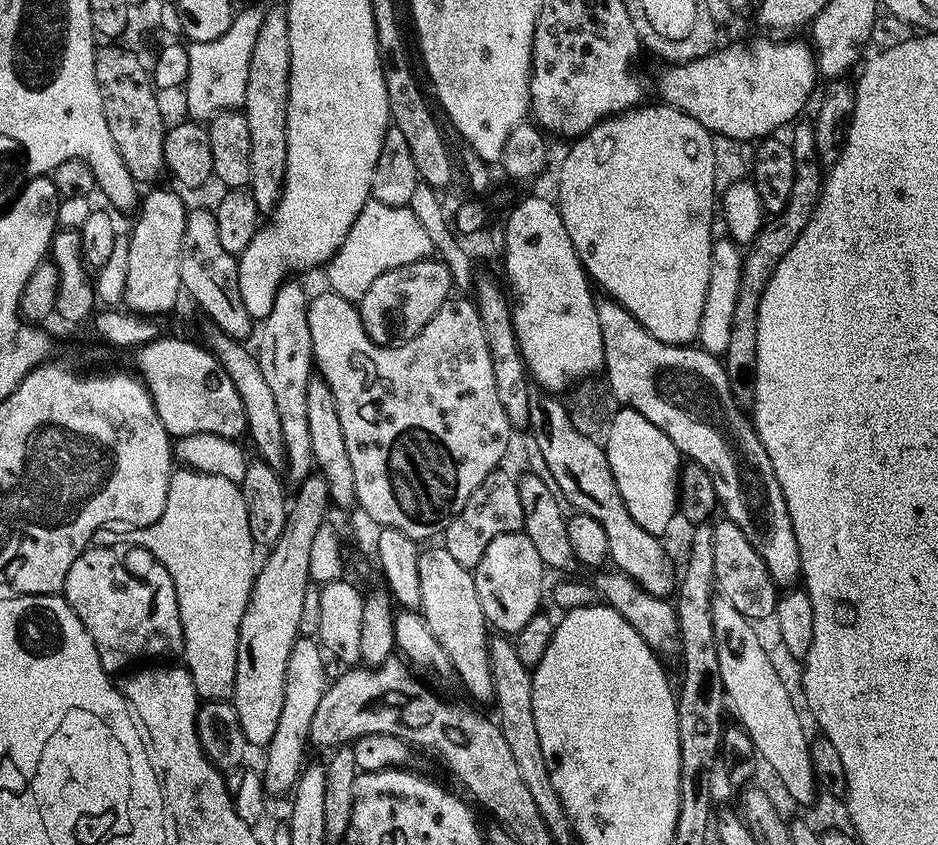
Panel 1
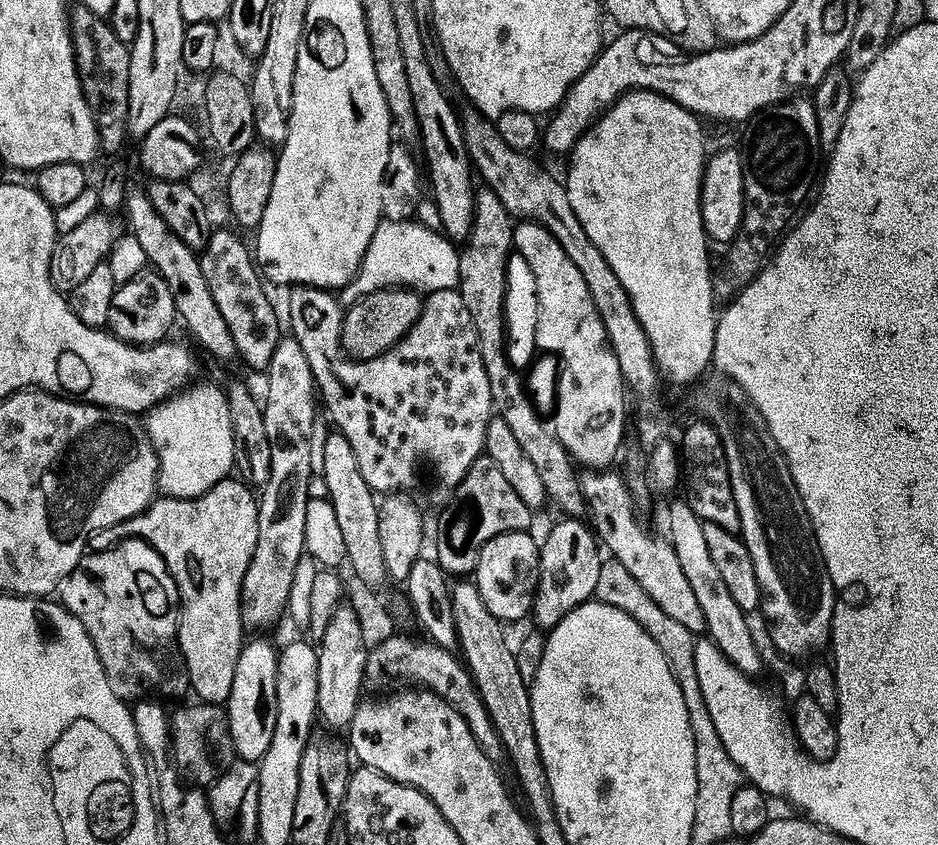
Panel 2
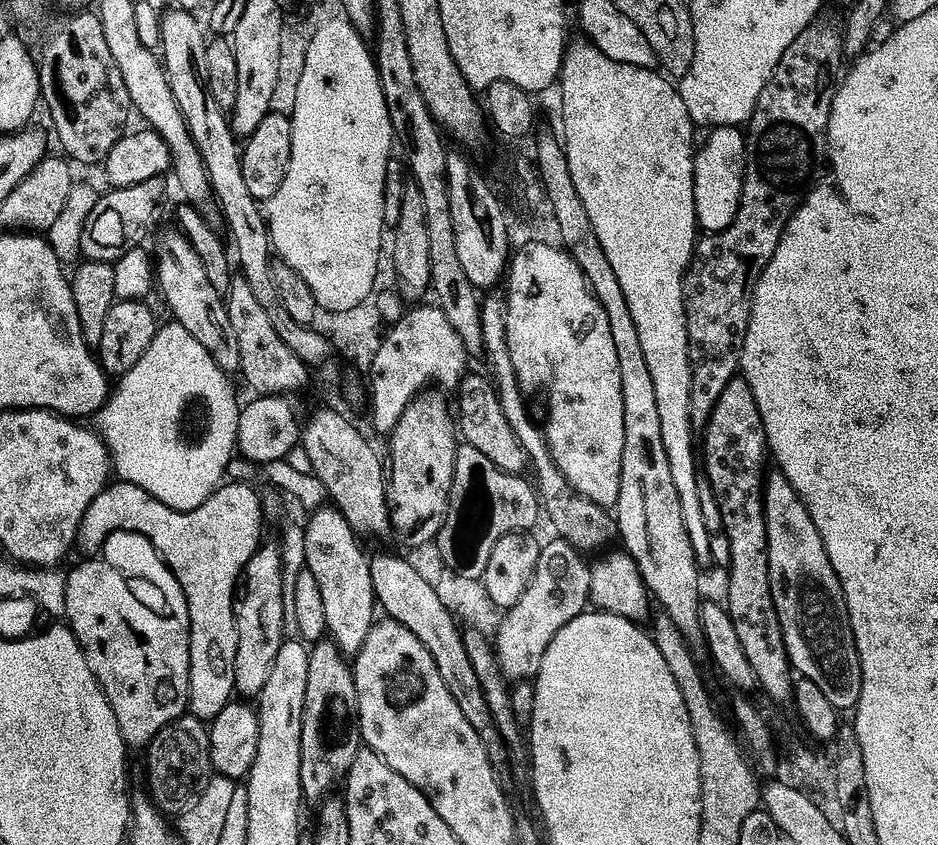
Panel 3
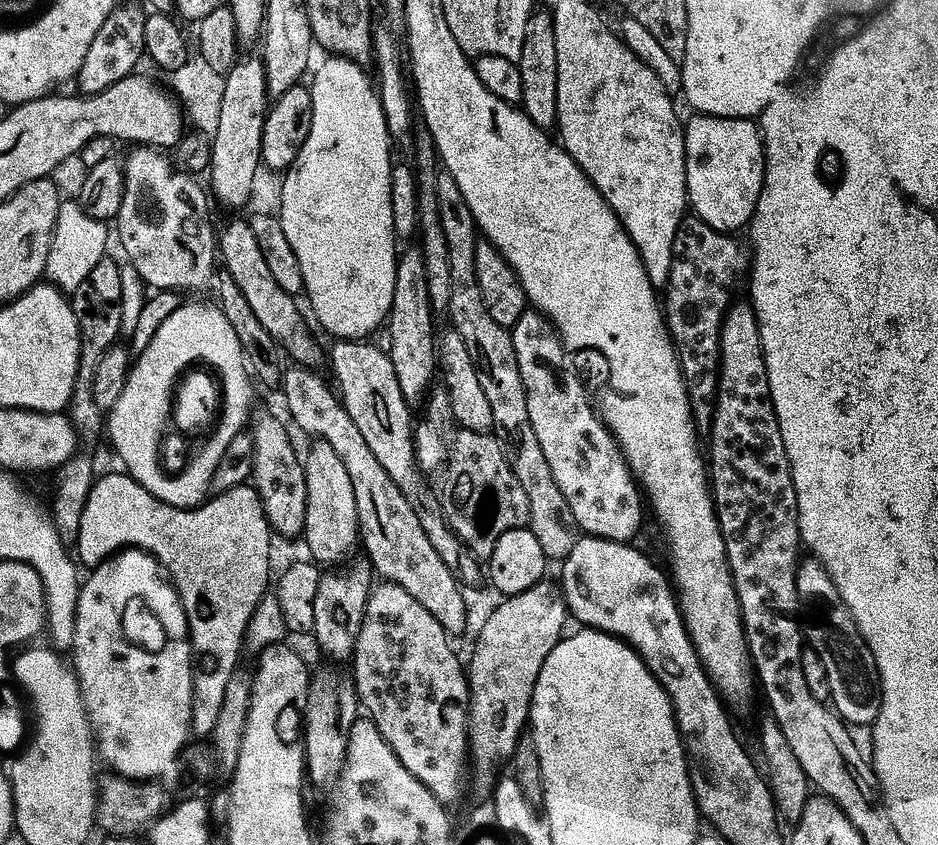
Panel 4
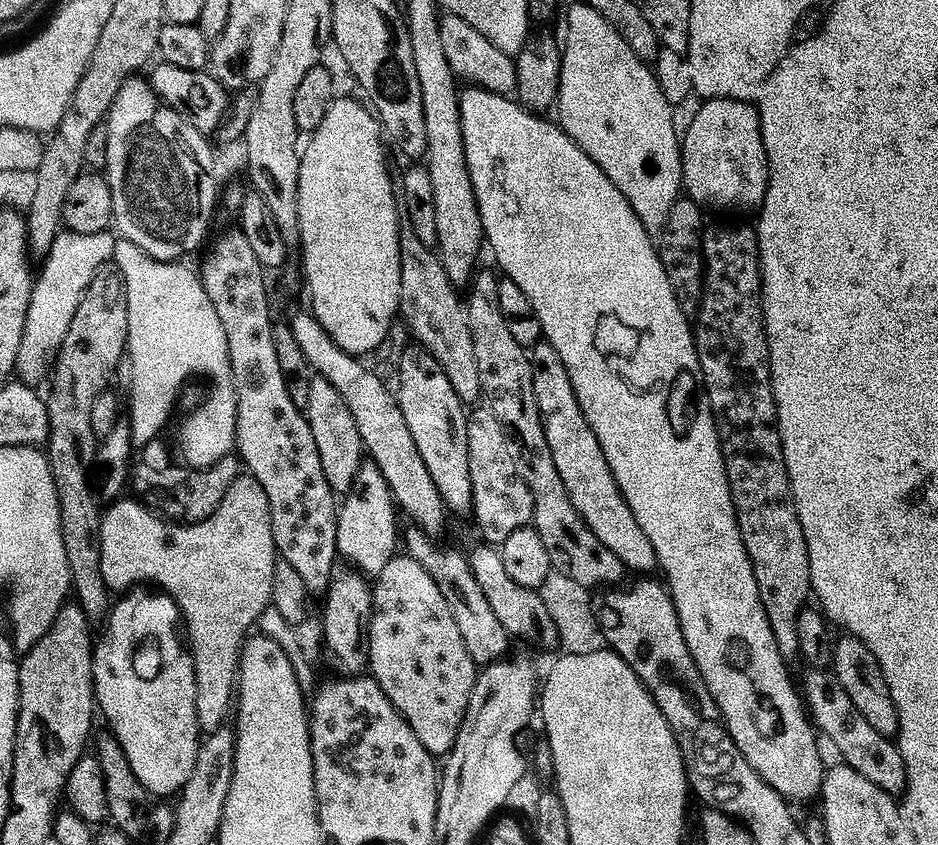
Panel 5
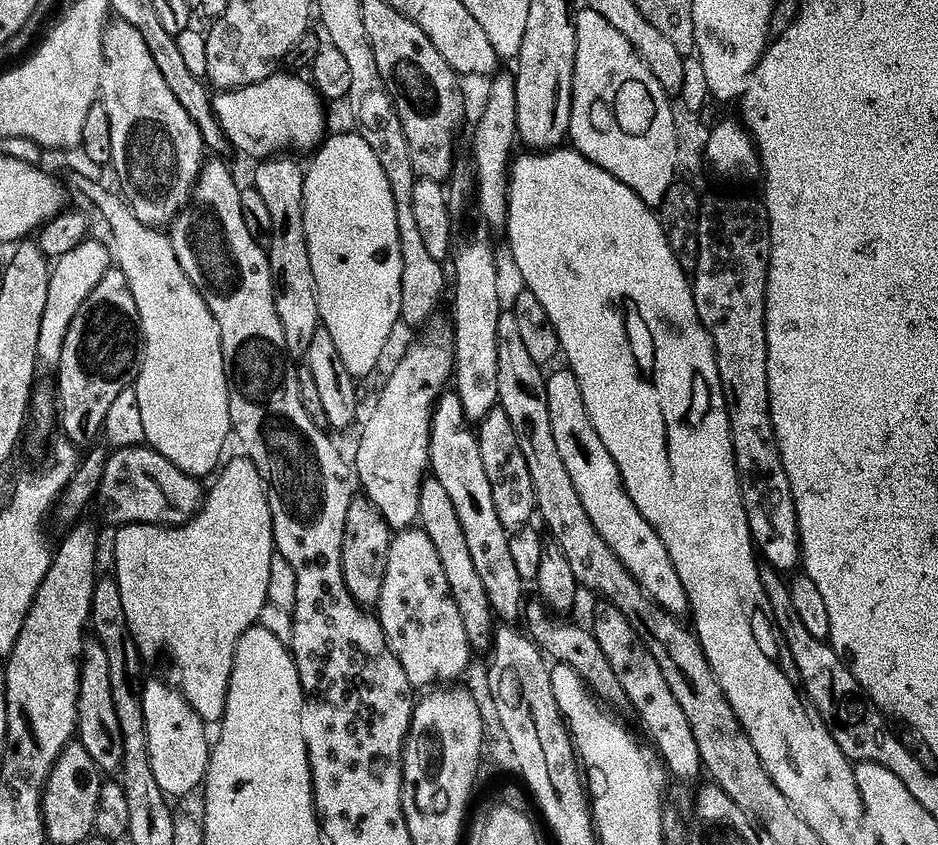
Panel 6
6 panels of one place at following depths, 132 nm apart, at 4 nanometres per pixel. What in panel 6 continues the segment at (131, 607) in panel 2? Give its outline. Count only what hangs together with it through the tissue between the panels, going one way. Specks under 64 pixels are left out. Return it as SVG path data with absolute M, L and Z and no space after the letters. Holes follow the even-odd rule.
M154 680L143 687L142 695L148 753L154 766L154 778L158 778L158 786L162 786L165 796L175 798L188 796L203 785L204 777L208 774L210 736L208 740L209 729L204 719L189 706L179 689L170 686Z

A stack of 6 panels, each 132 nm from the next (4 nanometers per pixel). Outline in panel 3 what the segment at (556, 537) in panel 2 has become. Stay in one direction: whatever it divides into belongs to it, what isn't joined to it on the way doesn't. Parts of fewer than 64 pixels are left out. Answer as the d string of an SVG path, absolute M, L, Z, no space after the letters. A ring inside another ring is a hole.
M553 539L553 544L545 543L540 550L538 566L534 570L534 578L530 586L518 598L518 602L513 608L507 609L503 613L503 620L500 628L494 637L494 649L496 661L500 664L500 670L503 673L505 681L508 682L528 682L531 681L540 672L542 658L546 658L546 650L550 650L550 642L567 624L574 622L574 618L583 616L590 608L590 578L592 570L589 561L574 546L570 546L562 539Z

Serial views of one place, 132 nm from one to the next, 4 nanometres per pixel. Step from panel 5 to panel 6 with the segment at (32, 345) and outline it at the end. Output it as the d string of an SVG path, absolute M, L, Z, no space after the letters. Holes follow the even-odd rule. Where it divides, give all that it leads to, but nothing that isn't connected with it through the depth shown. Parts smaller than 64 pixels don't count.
M86 244L76 247L58 260L51 271L50 290L48 290L48 303L38 344L39 361L43 365L57 367L61 360L62 346L65 345L66 334L69 333L70 323L77 316L78 310L85 304L86 298L104 280L105 274L112 266L111 255L100 246Z

